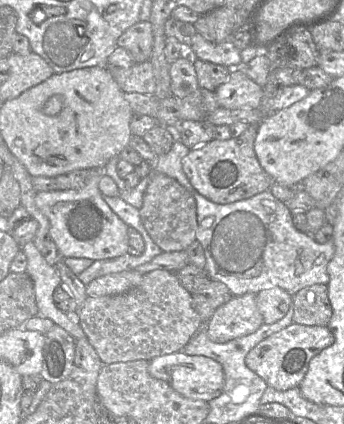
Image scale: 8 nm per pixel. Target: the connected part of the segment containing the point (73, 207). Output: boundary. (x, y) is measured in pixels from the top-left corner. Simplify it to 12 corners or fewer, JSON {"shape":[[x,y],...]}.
{"shape":[[99,191],[38,192],[62,258],[128,253],[128,229]]}

